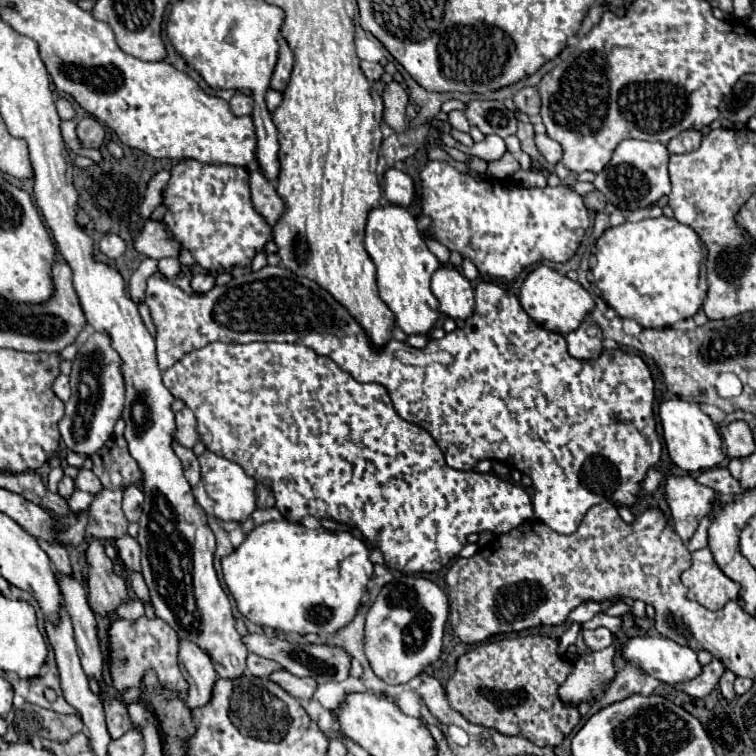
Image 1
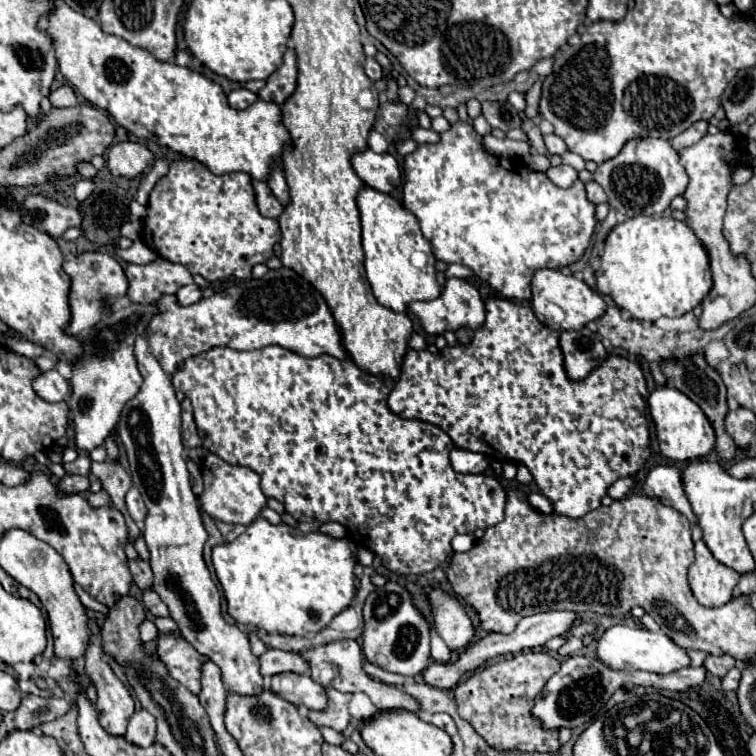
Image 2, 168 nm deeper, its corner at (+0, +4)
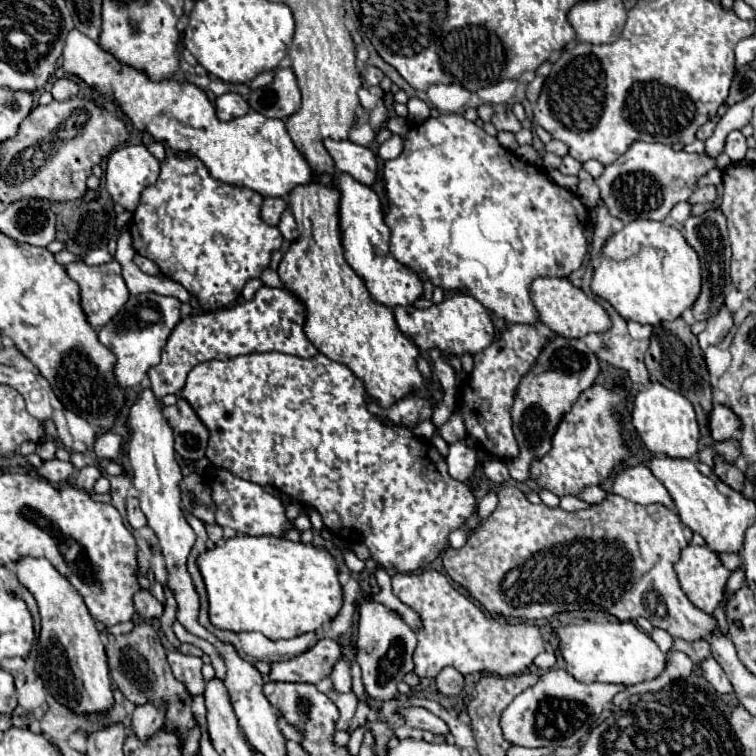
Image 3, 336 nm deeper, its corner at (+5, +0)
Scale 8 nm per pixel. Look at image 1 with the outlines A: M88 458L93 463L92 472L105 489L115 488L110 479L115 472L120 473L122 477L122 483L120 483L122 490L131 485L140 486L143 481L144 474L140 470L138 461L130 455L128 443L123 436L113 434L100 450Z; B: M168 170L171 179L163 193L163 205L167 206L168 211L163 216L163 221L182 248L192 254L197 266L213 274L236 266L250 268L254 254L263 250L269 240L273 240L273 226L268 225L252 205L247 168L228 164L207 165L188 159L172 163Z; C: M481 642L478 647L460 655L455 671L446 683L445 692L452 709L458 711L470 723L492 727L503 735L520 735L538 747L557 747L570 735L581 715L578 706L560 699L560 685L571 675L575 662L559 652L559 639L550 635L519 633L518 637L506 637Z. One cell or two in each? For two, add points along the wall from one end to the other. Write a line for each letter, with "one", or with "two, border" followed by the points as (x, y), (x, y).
A: one
B: one
C: one

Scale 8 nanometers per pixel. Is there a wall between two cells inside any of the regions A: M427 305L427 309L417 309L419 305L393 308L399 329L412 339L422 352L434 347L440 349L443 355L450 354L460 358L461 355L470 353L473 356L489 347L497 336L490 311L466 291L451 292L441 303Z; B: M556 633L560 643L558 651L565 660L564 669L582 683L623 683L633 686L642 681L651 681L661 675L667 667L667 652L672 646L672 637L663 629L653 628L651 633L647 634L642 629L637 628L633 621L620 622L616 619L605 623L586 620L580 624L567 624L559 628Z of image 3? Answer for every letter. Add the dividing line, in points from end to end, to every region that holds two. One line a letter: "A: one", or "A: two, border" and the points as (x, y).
A: one
B: two, border (648, 634), (656, 646), (666, 654)

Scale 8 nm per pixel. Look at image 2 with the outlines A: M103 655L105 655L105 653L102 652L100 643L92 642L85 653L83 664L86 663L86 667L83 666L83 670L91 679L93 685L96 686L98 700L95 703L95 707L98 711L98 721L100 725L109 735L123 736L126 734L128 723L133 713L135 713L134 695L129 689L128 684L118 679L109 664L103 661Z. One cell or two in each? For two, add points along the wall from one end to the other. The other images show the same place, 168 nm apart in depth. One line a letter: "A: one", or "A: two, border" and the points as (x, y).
A: one

